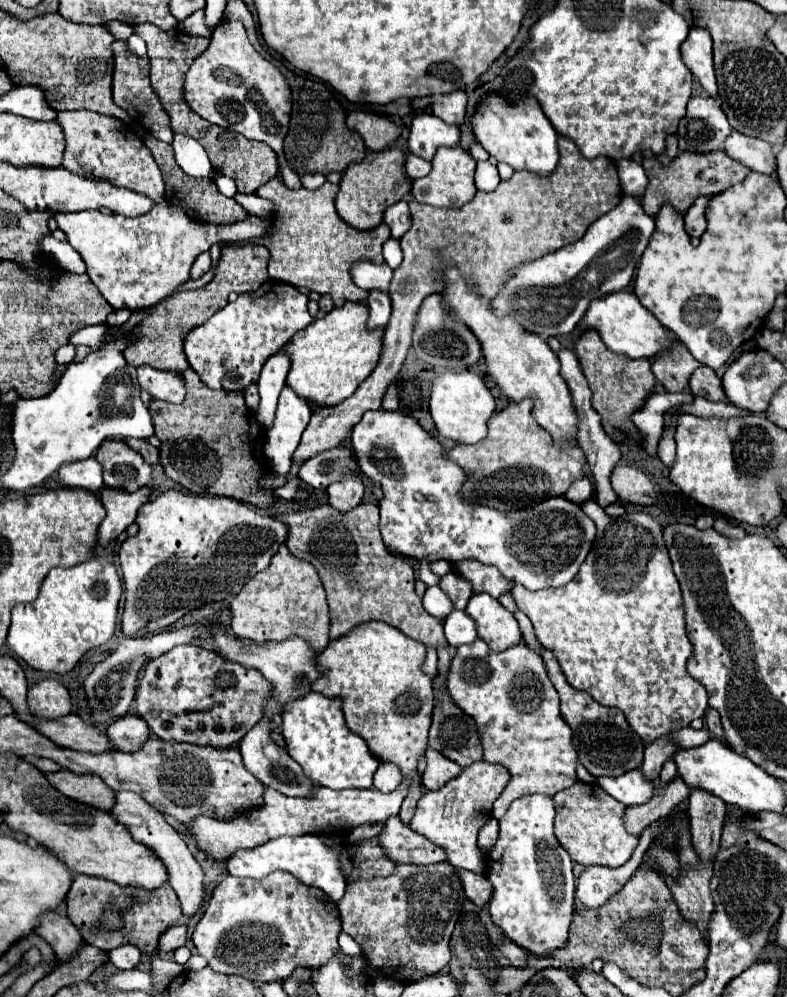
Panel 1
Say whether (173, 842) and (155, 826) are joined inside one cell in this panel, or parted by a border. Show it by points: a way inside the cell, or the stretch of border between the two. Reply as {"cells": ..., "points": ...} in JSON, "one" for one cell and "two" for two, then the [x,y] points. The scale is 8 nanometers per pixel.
{"cells":"one","points":[[161,838]]}

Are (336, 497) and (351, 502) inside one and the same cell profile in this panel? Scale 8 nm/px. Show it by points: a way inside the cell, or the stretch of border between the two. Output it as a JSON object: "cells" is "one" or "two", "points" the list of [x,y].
{"cells":"one","points":[[342,503]]}

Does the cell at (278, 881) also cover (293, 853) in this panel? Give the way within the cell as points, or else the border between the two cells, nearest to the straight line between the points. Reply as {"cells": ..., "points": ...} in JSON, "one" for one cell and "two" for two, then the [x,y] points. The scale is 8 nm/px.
{"cells":"two","points":[[229,874],[241,878],[263,879],[274,873],[274,871],[285,871],[291,873],[298,881],[310,887],[321,889],[323,894],[331,899]]}

